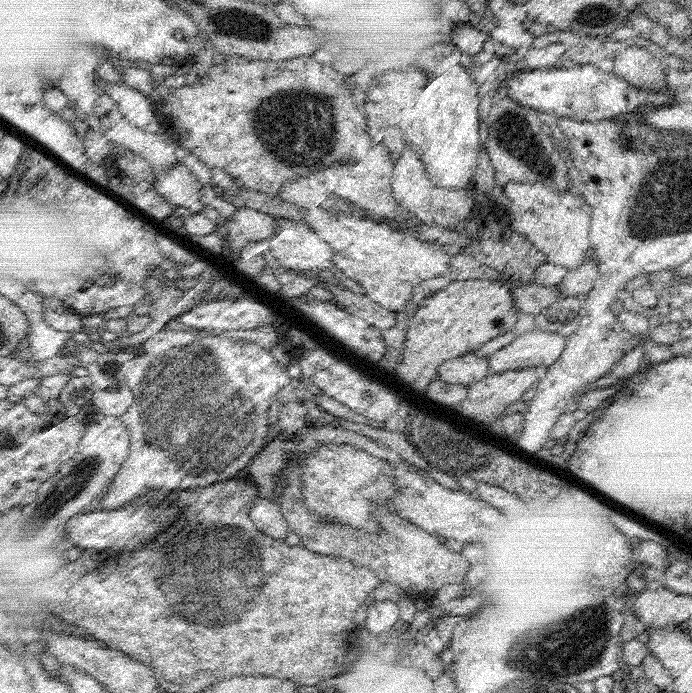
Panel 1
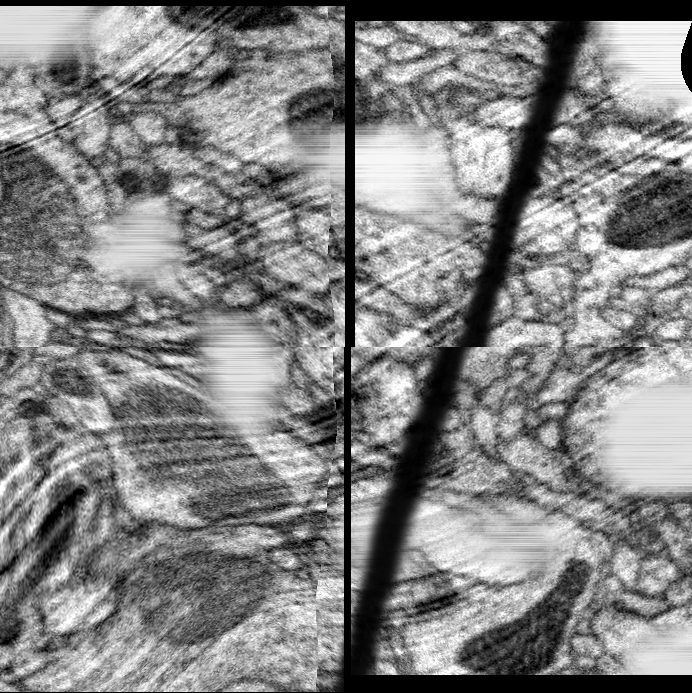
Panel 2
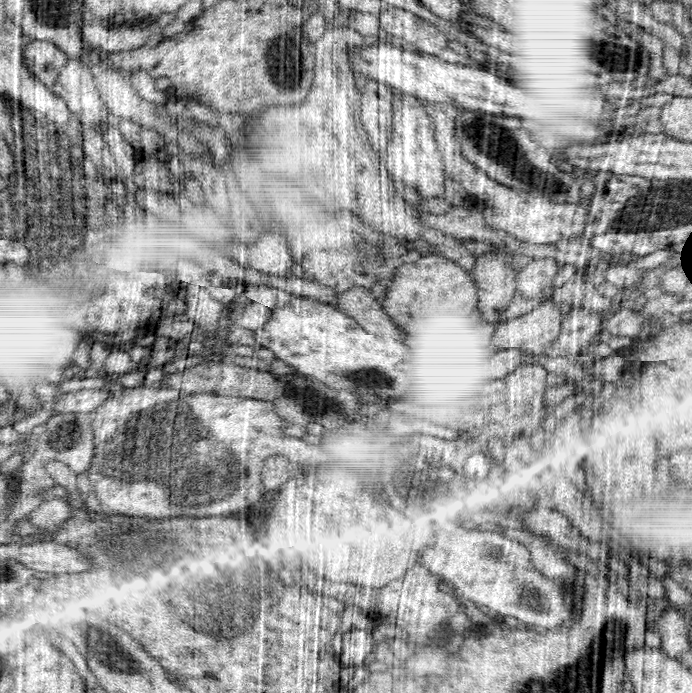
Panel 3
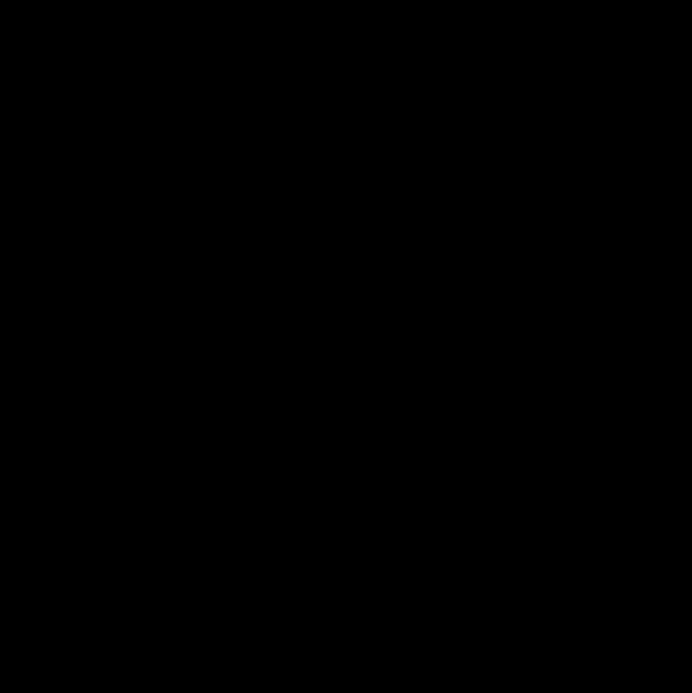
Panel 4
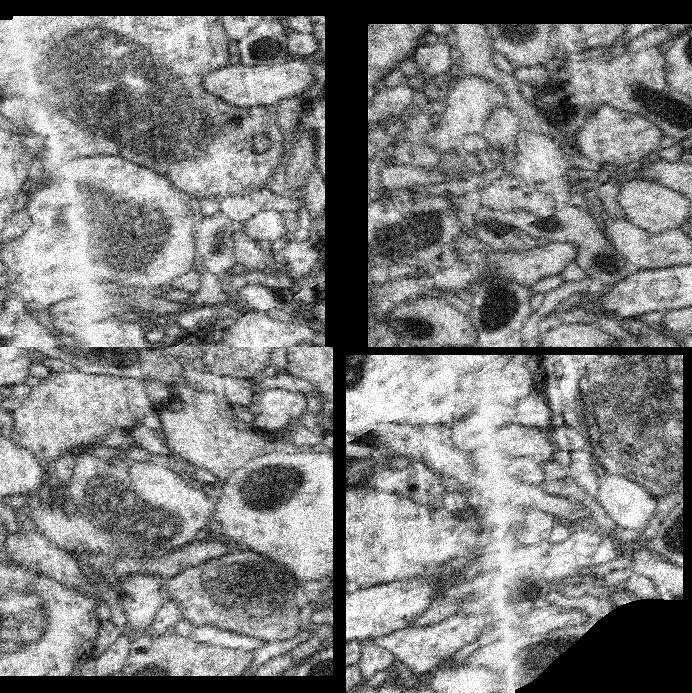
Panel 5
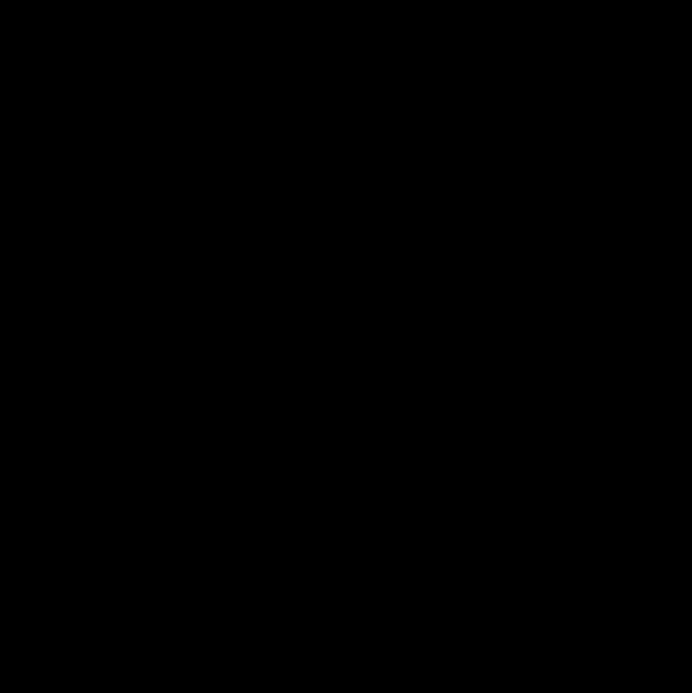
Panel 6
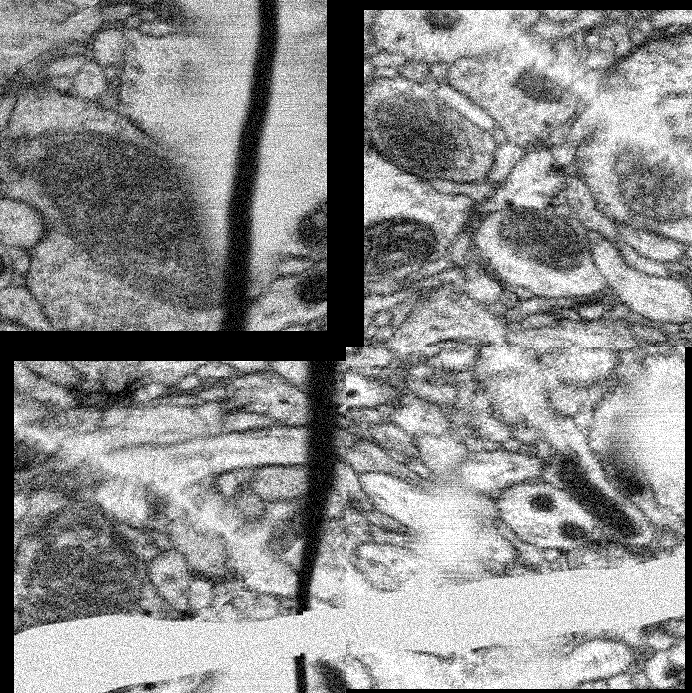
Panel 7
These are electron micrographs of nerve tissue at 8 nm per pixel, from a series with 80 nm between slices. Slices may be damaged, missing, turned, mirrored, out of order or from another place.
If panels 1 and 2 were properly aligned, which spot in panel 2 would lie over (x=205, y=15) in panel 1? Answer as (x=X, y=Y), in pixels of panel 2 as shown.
(x=231, y=12)

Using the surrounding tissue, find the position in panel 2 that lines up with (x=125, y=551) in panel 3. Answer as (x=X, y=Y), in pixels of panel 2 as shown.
(x=138, y=568)

